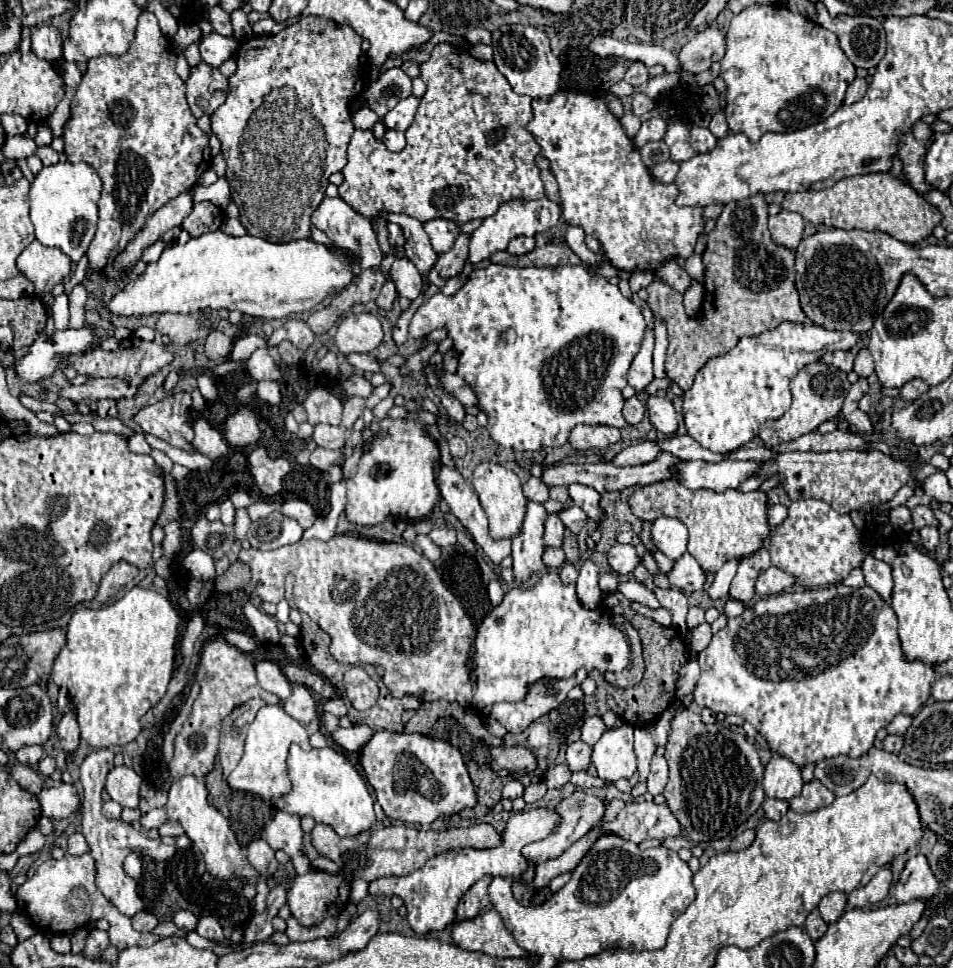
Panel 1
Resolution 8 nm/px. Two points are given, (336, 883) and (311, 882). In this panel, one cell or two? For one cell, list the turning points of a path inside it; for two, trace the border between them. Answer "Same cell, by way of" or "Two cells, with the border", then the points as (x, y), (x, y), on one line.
Same cell, by way of (321, 891)

